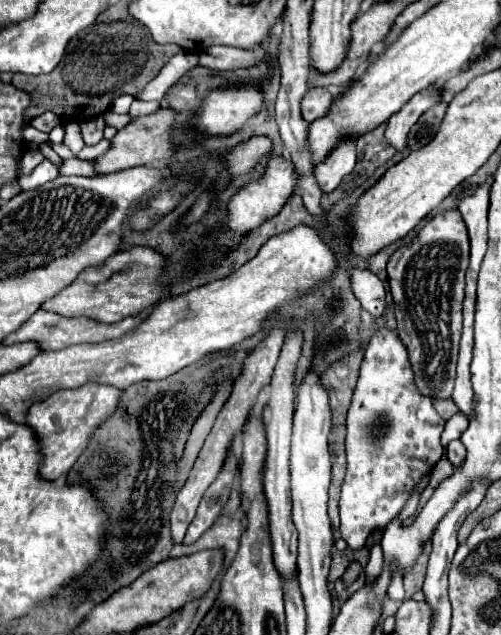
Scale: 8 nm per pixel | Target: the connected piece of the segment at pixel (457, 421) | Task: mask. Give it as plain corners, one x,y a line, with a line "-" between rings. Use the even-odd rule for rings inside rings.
457,411
447,423
445,423
445,431
443,431
443,435
441,435
441,441
443,441
443,447
447,447
447,443
449,441
453,441
453,439
459,439
461,437
461,431
467,427
467,417
463,417
463,413
461,411

